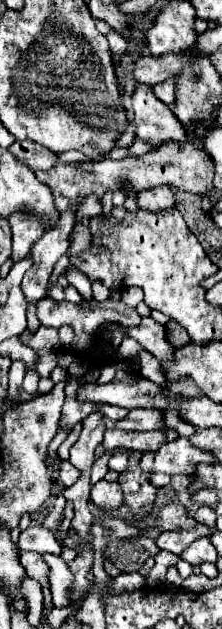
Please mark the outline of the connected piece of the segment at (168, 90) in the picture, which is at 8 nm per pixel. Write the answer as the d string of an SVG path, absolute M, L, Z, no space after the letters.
M166 79L158 85L154 85L154 93L160 101L164 101L168 107L174 107L174 101L176 101L176 79Z

